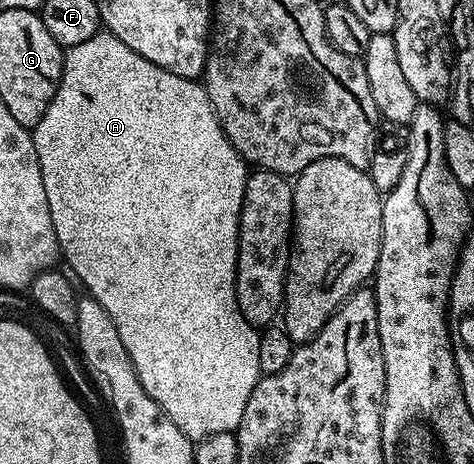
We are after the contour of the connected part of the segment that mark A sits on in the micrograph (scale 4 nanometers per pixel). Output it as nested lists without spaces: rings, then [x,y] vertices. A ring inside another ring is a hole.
[[[103,29],[98,35],[89,37],[89,41],[81,41],[81,45],[73,45],[64,50],[63,72],[57,93],[53,101],[49,101],[49,109],[45,109],[45,117],[41,117],[39,124],[33,128],[33,138],[37,161],[41,165],[45,197],[49,201],[49,217],[53,217],[53,233],[57,233],[62,258],[67,258],[71,266],[70,274],[80,284],[83,282],[87,286],[86,294],[97,300],[101,309],[109,313],[109,317],[113,317],[113,325],[117,325],[117,333],[121,333],[125,353],[129,353],[129,361],[145,393],[149,393],[149,397],[161,405],[173,425],[177,425],[177,429],[181,429],[181,433],[185,433],[192,441],[208,439],[217,433],[238,432],[241,413],[245,413],[245,405],[249,405],[249,397],[261,378],[258,353],[260,332],[241,313],[235,292],[239,218],[249,165],[239,156],[237,149],[233,149],[229,137],[225,137],[202,82],[177,77],[177,73],[169,73],[169,69],[161,69],[161,65],[145,61],[141,53],[133,53],[125,41]]]

